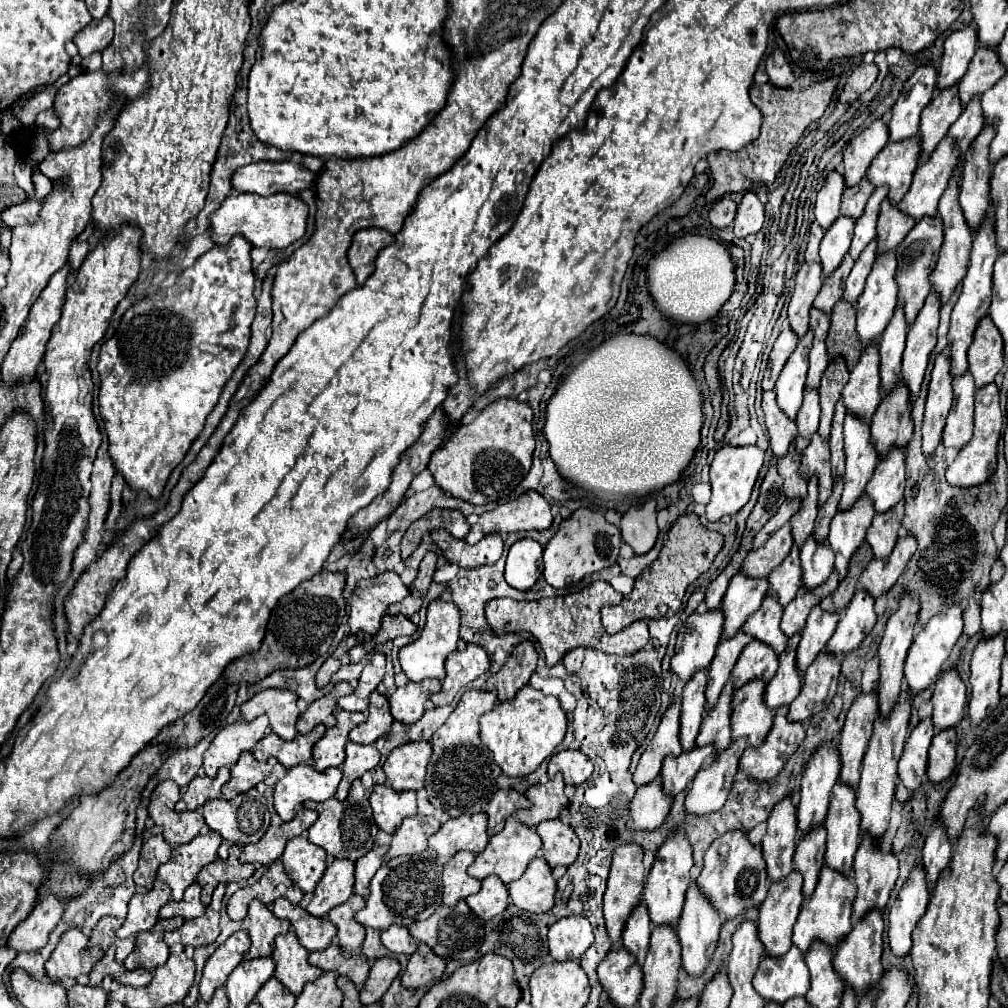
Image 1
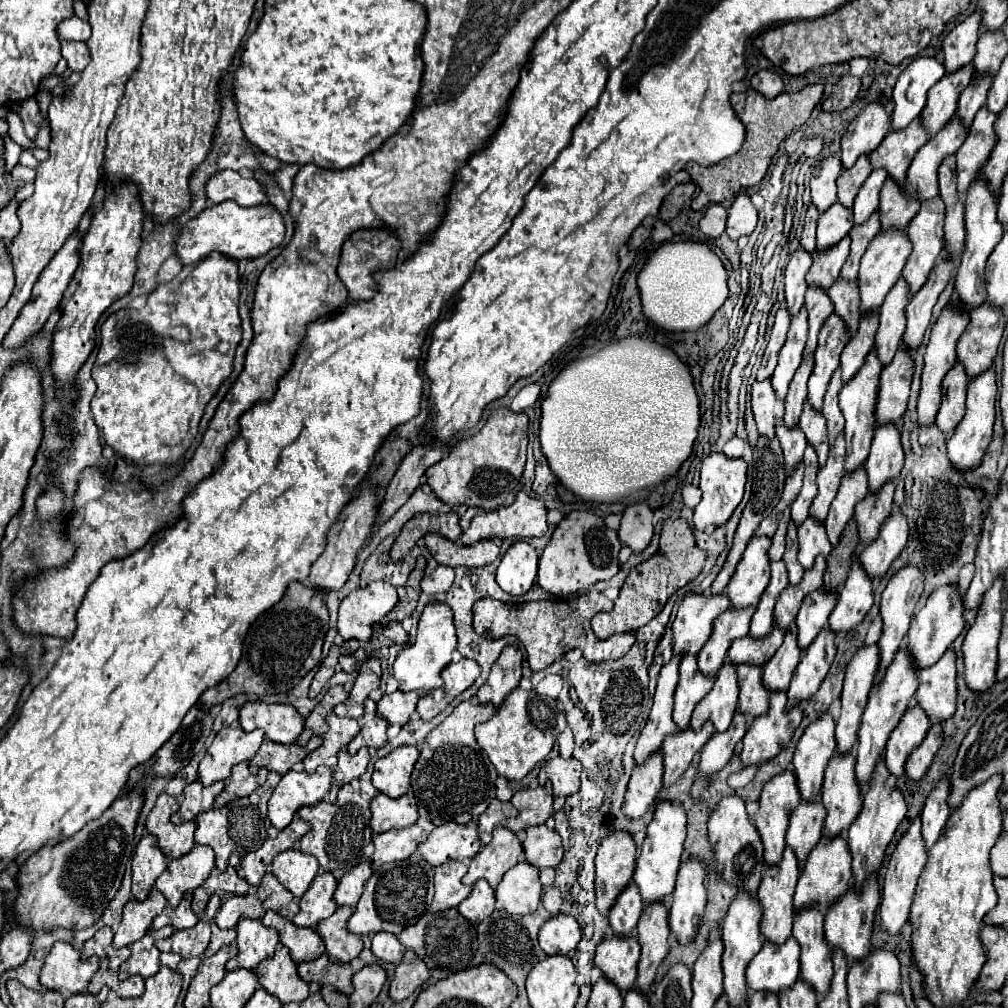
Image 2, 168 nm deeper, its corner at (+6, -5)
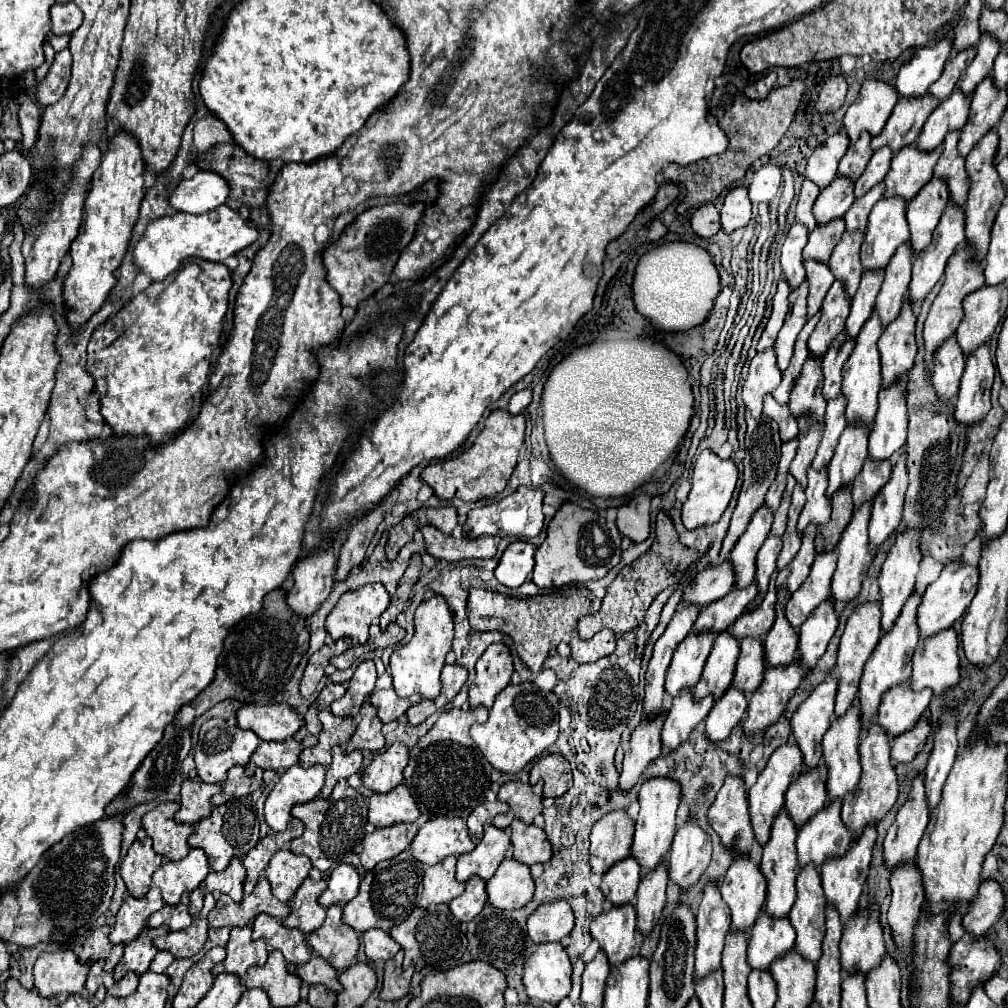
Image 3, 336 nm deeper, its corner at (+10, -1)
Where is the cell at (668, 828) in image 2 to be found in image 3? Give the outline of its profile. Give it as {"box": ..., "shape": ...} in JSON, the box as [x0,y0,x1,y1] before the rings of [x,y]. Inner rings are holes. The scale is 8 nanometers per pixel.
{"box":[631,777,681,873],"shape":[[[661,777],[645,781],[639,791],[641,811],[639,811],[639,817],[635,823],[635,839],[631,845],[631,857],[637,859],[643,873],[651,873],[667,857],[667,851],[673,843],[673,835],[677,831],[675,815],[677,815],[677,807],[679,807],[679,793],[681,793],[679,783],[675,783],[671,779],[661,779]]]}

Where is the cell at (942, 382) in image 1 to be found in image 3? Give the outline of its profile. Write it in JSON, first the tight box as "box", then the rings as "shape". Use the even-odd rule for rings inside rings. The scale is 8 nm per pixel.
{"box":[923,247,985,363],"shape":[[[963,247],[959,249],[947,263],[945,267],[945,283],[937,295],[937,299],[933,301],[931,305],[931,311],[927,315],[927,321],[925,321],[925,329],[923,329],[923,341],[925,341],[925,363],[933,363],[933,355],[937,353],[937,347],[941,347],[941,343],[949,337],[955,335],[957,331],[957,325],[961,323],[963,319],[963,307],[961,307],[961,301],[983,287],[985,279],[983,279],[983,267],[981,263],[973,263],[975,261],[975,255],[969,247]]]}

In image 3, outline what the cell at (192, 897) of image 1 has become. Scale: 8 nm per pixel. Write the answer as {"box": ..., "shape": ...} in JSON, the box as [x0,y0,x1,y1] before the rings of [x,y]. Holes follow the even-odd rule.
{"box":[149,893,191,931],"shape":[[[185,893],[181,897],[181,903],[177,907],[169,907],[169,905],[163,905],[161,911],[153,913],[149,917],[149,925],[151,927],[159,927],[159,925],[169,925],[171,931],[179,931],[179,929],[187,929],[191,925],[191,915],[187,911],[187,905],[189,905],[189,893]]]}

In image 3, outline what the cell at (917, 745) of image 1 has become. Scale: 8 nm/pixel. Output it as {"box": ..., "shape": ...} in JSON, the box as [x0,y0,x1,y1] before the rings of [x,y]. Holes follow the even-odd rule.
{"box":[877,685,933,739],"shape":[[[897,685],[889,689],[883,695],[877,723],[885,729],[889,739],[895,739],[895,735],[901,735],[905,731],[911,731],[911,727],[929,707],[931,695],[933,693],[929,689],[915,693],[909,685]]]}

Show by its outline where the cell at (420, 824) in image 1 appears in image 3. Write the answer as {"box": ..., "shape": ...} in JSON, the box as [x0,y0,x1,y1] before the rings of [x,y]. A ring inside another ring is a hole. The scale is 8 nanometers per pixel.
{"box":[361,823,417,869],"shape":[[[397,823],[391,827],[375,829],[371,835],[365,835],[363,839],[363,851],[361,851],[361,865],[365,869],[373,869],[379,861],[385,861],[389,857],[399,855],[403,849],[407,849],[417,835],[415,823]]]}

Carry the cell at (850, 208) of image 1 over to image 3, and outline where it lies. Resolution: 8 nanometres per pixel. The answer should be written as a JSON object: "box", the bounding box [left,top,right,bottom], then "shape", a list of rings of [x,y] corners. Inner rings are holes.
{"box":[839,133,873,181],"shape":[[[861,133],[857,143],[849,145],[847,153],[843,155],[843,159],[839,163],[839,175],[841,177],[847,177],[851,181],[859,179],[859,175],[865,171],[869,159],[873,155],[873,149],[869,147],[869,141],[871,141],[871,135],[869,133]]]}

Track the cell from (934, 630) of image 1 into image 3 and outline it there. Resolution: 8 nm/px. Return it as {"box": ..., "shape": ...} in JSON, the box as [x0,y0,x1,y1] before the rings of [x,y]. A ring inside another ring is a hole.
{"box":[917,563,979,639],"shape":[[[947,563],[943,567],[939,579],[933,581],[931,585],[927,585],[927,589],[925,589],[923,597],[921,597],[919,609],[917,609],[917,627],[919,627],[919,633],[921,633],[923,639],[933,637],[933,635],[953,627],[955,621],[961,619],[961,615],[967,611],[969,603],[975,597],[977,579],[979,579],[977,567],[971,567],[971,565],[959,567],[959,563]]]}

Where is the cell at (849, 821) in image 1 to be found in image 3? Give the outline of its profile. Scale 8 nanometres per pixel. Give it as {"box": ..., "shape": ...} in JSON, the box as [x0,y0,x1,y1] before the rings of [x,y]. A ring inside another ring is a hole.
{"box":[823,707,861,801],"shape":[[[851,707],[851,711],[847,711],[843,717],[835,719],[823,737],[823,761],[829,771],[829,779],[827,779],[829,801],[843,799],[845,795],[849,795],[857,789],[857,783],[861,779],[859,737],[861,737],[861,723],[859,723],[859,709],[857,707]]]}

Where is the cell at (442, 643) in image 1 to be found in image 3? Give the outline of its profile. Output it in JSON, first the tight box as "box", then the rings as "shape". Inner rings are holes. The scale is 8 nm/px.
{"box":[391,595,453,697],"shape":[[[441,595],[431,597],[429,601],[423,601],[415,611],[415,635],[409,643],[401,645],[391,653],[391,675],[393,675],[393,687],[397,695],[409,697],[413,693],[421,693],[423,697],[437,697],[441,691],[439,673],[445,665],[445,655],[451,649],[453,641],[453,615]]]}

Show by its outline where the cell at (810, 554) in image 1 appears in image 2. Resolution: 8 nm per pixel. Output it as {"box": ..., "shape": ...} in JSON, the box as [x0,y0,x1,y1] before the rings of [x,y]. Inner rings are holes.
{"box":[797,517,833,569],"shape":[[[807,517],[799,525],[797,535],[799,535],[799,563],[803,565],[803,569],[809,569],[819,553],[829,555],[829,551],[833,549],[833,545],[827,539],[825,525],[815,517]]]}

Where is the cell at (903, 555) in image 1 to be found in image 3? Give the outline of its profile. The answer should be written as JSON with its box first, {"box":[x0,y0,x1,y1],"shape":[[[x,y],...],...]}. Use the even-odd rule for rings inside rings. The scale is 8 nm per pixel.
{"box":[869,455,907,549],"shape":[[[905,455],[899,457],[893,467],[889,483],[879,491],[877,499],[871,505],[871,521],[869,521],[869,541],[875,549],[879,549],[889,535],[893,535],[901,523],[903,497],[907,491],[907,469]]]}

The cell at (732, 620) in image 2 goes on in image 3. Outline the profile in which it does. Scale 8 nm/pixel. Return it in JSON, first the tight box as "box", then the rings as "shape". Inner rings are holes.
{"box":[695,585,757,635],"shape":[[[749,585],[745,589],[733,589],[725,599],[713,601],[709,607],[703,607],[699,611],[699,617],[695,621],[695,633],[711,631],[715,635],[727,631],[739,617],[745,613],[745,607],[755,599],[757,585]]]}

